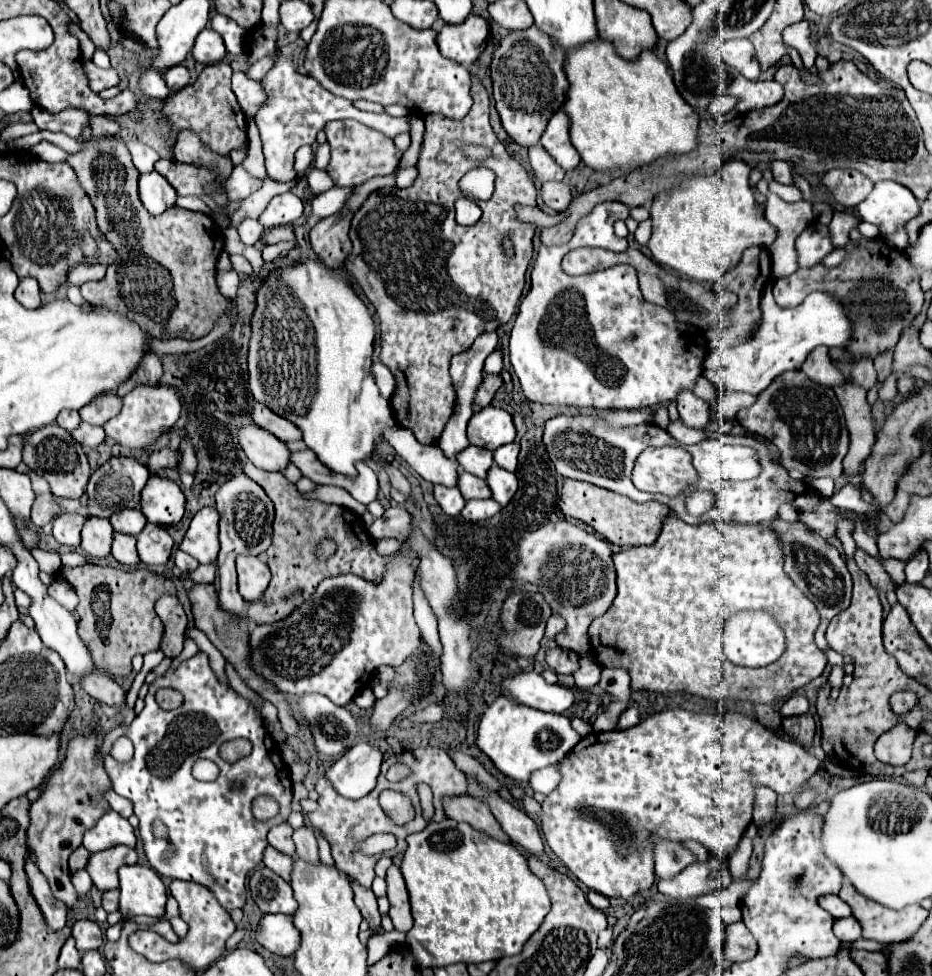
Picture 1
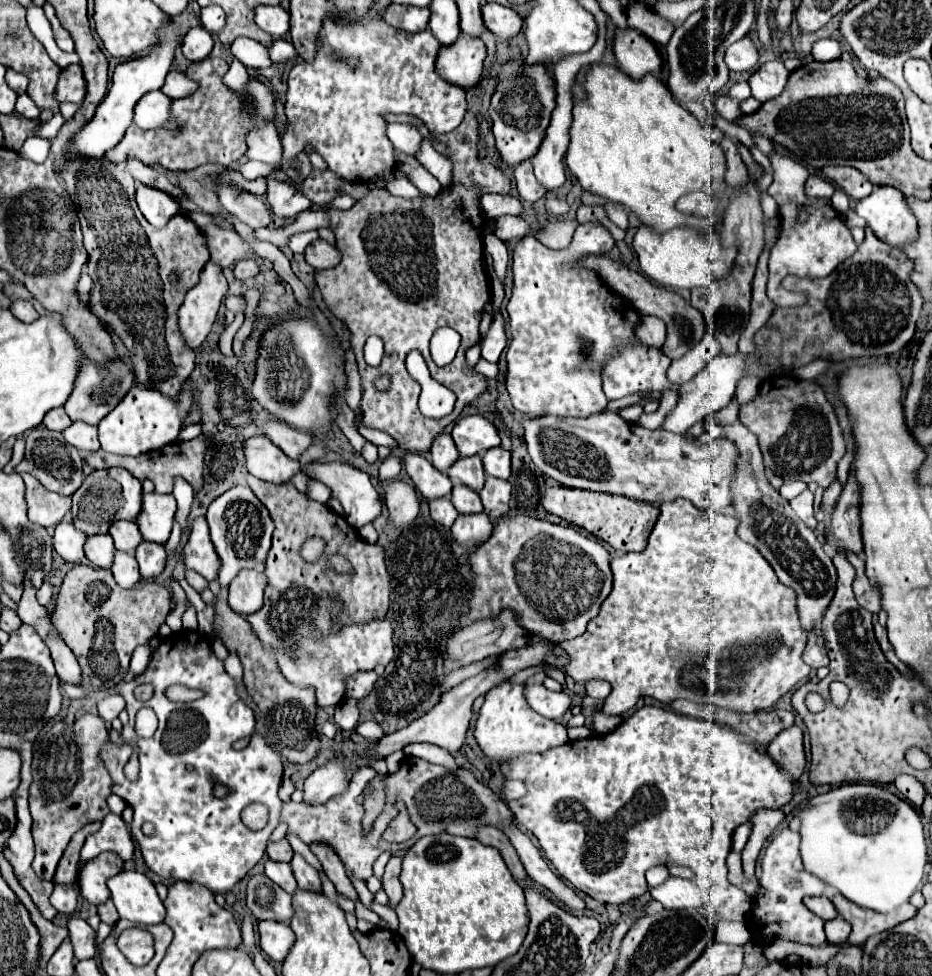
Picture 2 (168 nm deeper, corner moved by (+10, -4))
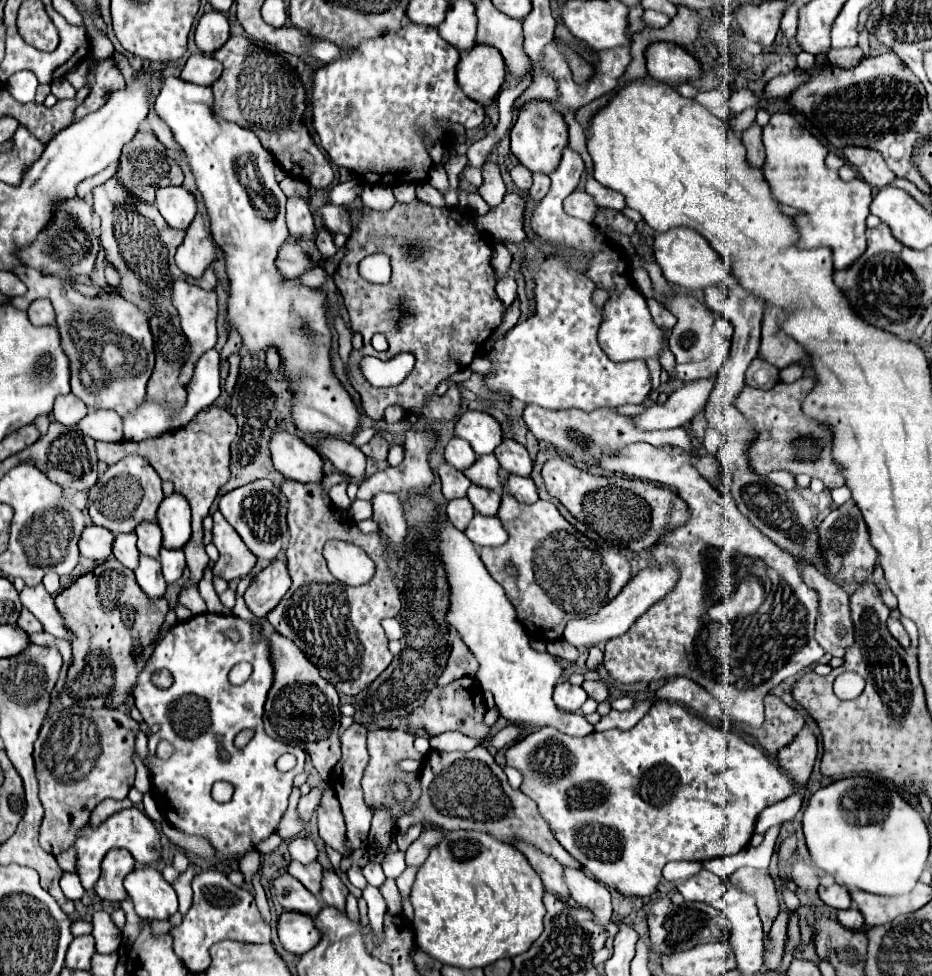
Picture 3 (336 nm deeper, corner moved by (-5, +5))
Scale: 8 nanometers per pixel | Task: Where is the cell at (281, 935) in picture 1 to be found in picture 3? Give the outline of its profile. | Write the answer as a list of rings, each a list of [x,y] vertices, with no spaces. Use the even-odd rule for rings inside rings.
[[[282,912],[278,918],[278,936],[284,950],[302,956],[320,942],[320,932],[308,914]]]

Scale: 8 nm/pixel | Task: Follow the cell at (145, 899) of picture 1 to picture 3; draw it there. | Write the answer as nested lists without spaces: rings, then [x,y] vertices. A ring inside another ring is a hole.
[[[150,866],[130,872],[124,880],[124,888],[140,918],[168,920],[178,910],[178,896],[174,888]]]

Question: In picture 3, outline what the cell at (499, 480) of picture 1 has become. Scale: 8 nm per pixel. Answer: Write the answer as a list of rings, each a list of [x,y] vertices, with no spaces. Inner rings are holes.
[[[508,476],[506,480],[506,492],[510,492],[516,500],[524,504],[534,504],[538,502],[538,488],[532,478],[522,478],[522,476]]]

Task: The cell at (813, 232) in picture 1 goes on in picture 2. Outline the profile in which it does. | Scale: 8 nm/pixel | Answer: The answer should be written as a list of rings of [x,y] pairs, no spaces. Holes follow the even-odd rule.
[[[773,153],[771,165],[775,169],[773,183],[769,187],[769,195],[777,201],[781,213],[781,235],[779,241],[773,245],[769,255],[769,285],[767,295],[769,299],[780,307],[796,307],[803,305],[807,297],[803,294],[791,294],[782,287],[782,280],[787,275],[795,277],[825,277],[829,275],[841,261],[853,255],[857,249],[849,229],[845,227],[839,213],[829,205],[829,201],[809,199],[803,191],[807,169],[797,161]]]

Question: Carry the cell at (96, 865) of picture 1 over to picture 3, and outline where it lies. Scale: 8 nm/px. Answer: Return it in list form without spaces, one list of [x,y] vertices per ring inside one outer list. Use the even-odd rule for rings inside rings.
[[[110,850],[102,860],[102,876],[96,882],[96,894],[102,900],[110,902],[122,902],[128,898],[126,888],[122,886],[124,876],[134,870],[136,860],[128,850]]]

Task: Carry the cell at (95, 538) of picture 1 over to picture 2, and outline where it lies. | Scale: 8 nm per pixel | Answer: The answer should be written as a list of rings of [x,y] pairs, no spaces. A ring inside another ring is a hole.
[[[105,533],[105,535],[97,535],[97,537],[87,537],[85,541],[85,557],[95,563],[101,569],[109,569],[113,563],[113,539]]]

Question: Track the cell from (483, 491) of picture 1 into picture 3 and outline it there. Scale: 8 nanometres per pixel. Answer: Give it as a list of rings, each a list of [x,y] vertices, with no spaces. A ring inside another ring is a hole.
[[[470,486],[468,490],[468,500],[472,502],[474,510],[482,516],[496,516],[500,508],[500,494],[494,490],[484,490],[480,486]]]

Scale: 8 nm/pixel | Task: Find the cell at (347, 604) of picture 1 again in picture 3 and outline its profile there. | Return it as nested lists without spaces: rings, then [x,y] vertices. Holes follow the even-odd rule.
[[[386,618],[382,622],[382,628],[386,630],[386,638],[388,640],[400,640],[404,636],[402,634],[402,626],[400,626],[400,622],[396,618]]]

